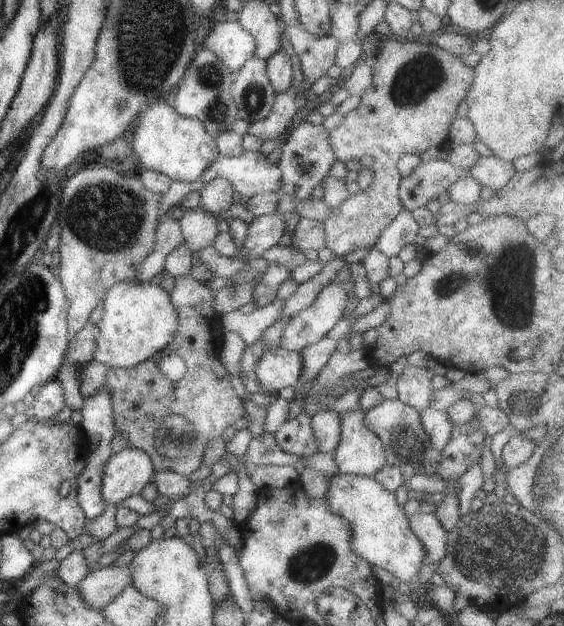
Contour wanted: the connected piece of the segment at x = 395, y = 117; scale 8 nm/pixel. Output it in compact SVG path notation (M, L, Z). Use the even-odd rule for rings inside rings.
M426 38L421 39L407 39L405 42L401 42L395 39L389 39L381 45L380 49L374 52L374 63L373 63L373 79L371 80L371 85L368 90L361 96L361 103L356 109L346 114L338 126L333 127L330 133L330 144L333 148L336 159L346 162L350 159L361 159L363 156L371 156L373 158L372 170L374 171L373 181L371 182L370 188L368 190L359 190L357 194L350 195L338 208L333 208L331 213L327 216L324 221L324 234L325 234L325 245L329 251L333 251L337 256L344 258L345 255L355 251L357 249L367 249L370 246L373 247L383 230L402 210L401 200L398 196L399 184L401 181L401 175L397 170L397 161L404 156L406 153L415 153L415 155L421 155L424 151L431 149L431 147L437 147L440 145L444 147L444 142L448 137L448 130L450 129L450 123L454 120L453 117L449 115L456 115L457 101L465 98L467 95L467 89L470 87L470 83L474 79L474 71L471 67L466 67L460 60L459 56L453 56L448 51L441 49L440 47L432 46Z

